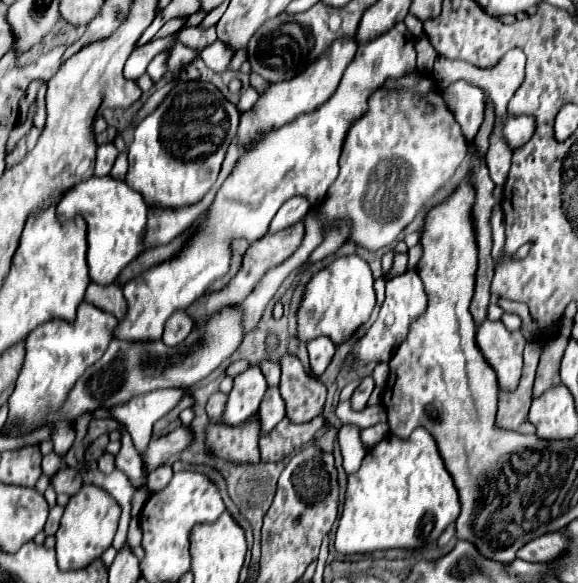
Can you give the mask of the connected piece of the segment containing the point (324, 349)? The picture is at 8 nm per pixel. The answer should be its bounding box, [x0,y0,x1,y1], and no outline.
[307,338,335,376]

